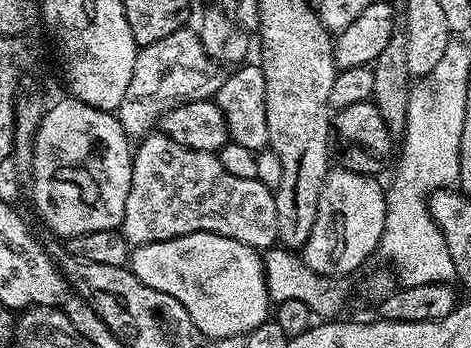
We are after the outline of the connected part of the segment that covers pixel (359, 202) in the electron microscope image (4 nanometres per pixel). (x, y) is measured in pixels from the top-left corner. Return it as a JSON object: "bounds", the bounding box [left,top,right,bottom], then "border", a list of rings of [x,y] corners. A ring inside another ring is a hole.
{"bounds":[304,165,388,277],"border":[[[343,165],[329,170],[324,178],[322,193],[318,197],[318,217],[310,237],[304,242],[304,263],[319,275],[348,277],[368,258],[377,254],[380,238],[386,225],[388,196],[385,184],[380,184],[375,174],[354,172]]]}

